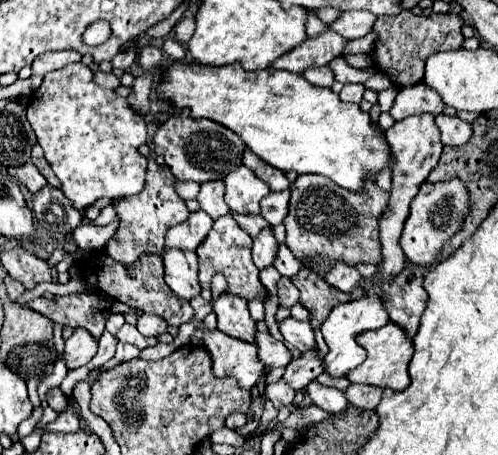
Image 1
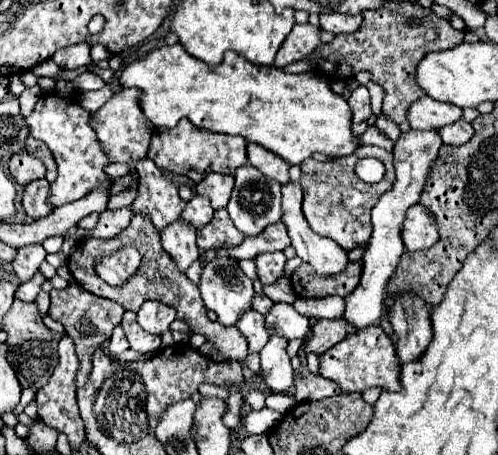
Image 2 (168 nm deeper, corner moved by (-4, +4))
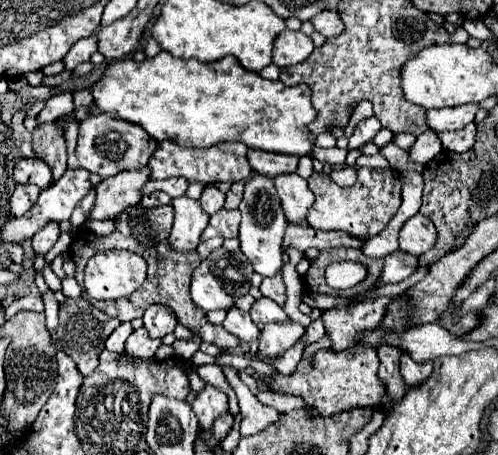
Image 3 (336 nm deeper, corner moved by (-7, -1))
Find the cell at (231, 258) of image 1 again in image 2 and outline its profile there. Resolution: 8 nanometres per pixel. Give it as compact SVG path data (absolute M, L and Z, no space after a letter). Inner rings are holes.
M225 208L215 210L213 220L209 224L205 224L201 230L197 230L197 246L201 252L207 252L213 246L231 248L231 246L241 244L243 240L245 240L245 234L241 234L233 226Z

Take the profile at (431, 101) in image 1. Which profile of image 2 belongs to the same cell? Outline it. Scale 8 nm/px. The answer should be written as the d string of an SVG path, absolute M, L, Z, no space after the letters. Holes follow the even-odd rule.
M423 96L409 108L409 124L417 130L439 130L447 124L461 120L461 112L463 110L457 106L449 106L429 96Z

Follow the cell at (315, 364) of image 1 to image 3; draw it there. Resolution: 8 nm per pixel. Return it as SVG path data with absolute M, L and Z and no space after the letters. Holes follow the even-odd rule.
M378 297L376 301L358 303L350 309L328 309L322 313L322 321L326 327L326 335L332 341L332 351L344 351L348 347L354 347L362 335L368 331L374 331L386 311L388 297Z

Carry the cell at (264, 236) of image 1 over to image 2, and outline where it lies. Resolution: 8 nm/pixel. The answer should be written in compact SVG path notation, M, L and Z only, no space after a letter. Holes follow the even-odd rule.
M265 252L265 254L259 254L255 258L259 280L263 284L273 284L275 280L279 280L283 276L285 262L287 262L287 258L285 258L283 252Z

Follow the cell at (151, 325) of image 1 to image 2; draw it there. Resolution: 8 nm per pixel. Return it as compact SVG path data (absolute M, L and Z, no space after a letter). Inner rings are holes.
M145 302L137 312L137 322L145 332L161 336L169 330L169 324L175 320L175 310L161 302Z

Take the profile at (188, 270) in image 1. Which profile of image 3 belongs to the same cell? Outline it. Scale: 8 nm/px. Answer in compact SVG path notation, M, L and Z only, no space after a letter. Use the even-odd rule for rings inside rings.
M188 197L172 199L174 207L174 225L168 237L168 243L176 251L192 251L200 243L200 233L208 225L208 215L202 211L198 201Z

